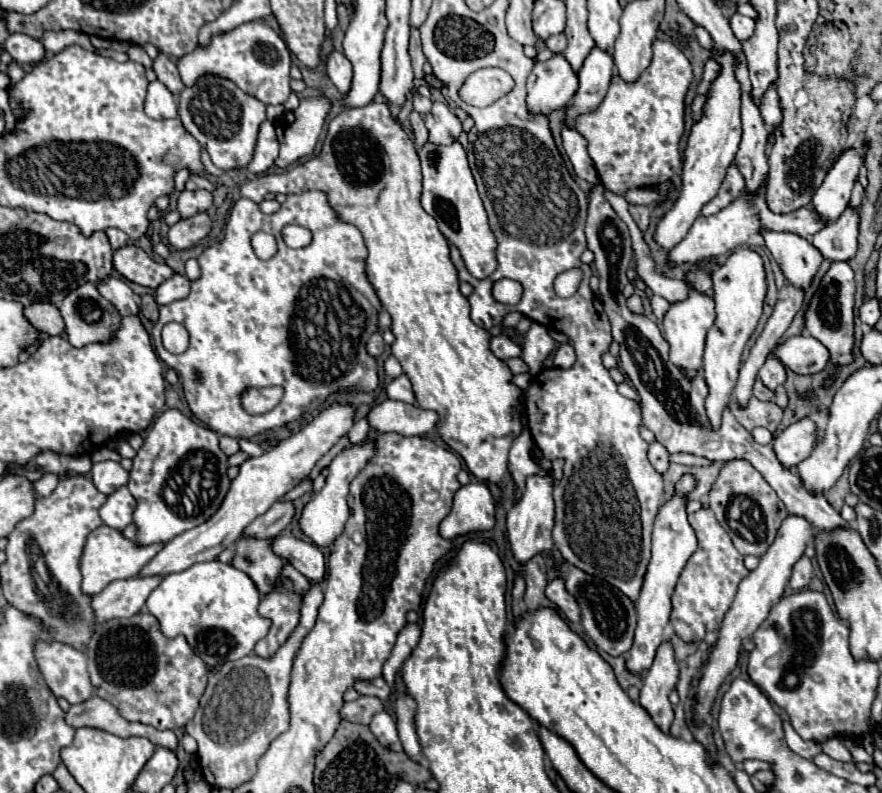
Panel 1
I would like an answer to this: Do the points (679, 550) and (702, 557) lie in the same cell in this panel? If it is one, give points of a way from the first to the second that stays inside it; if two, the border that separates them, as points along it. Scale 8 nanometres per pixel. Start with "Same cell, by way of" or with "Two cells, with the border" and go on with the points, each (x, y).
Two cells, with the border (672, 605), (671, 596), (673, 596), (679, 576), (683, 568), (685, 568), (687, 560), (698, 548), (696, 532), (691, 524), (689, 524), (688, 514)

